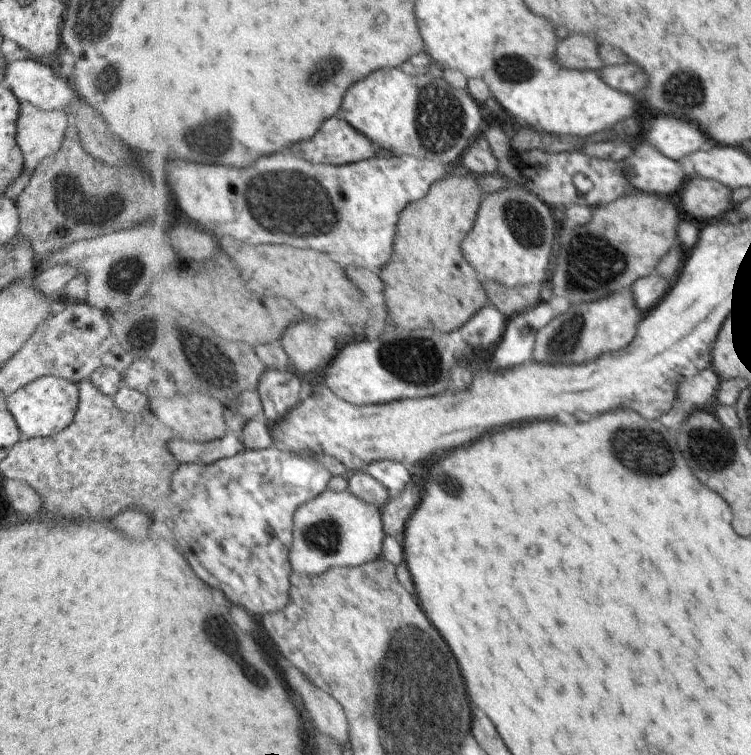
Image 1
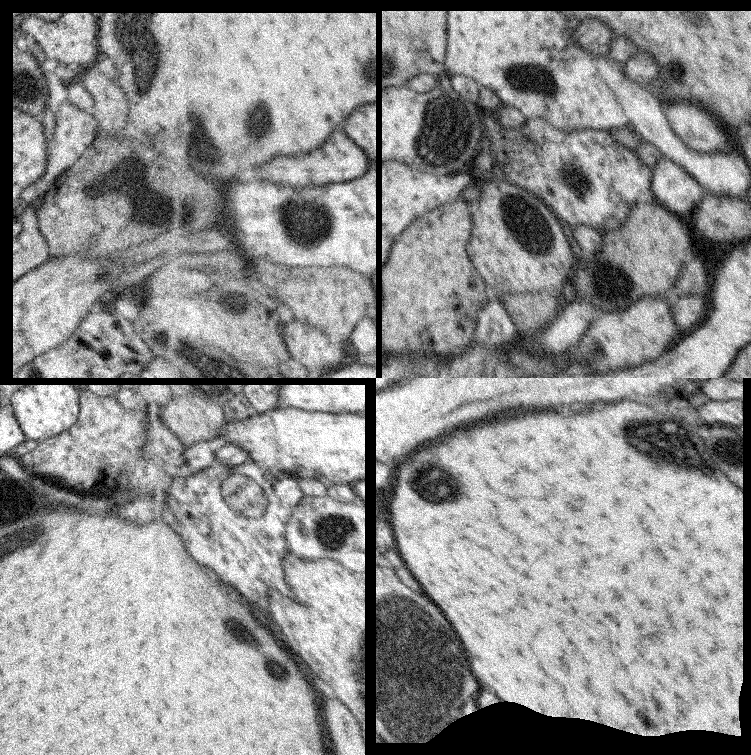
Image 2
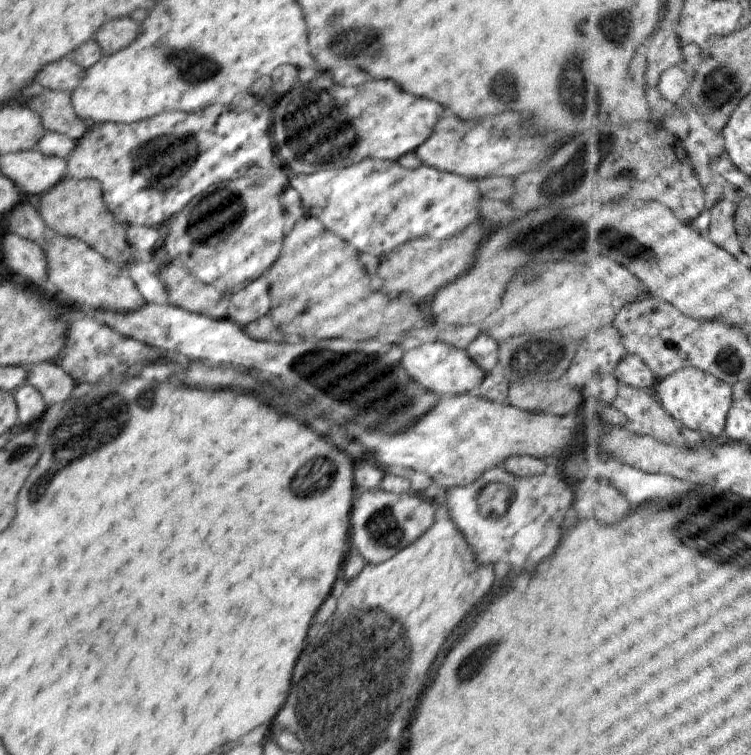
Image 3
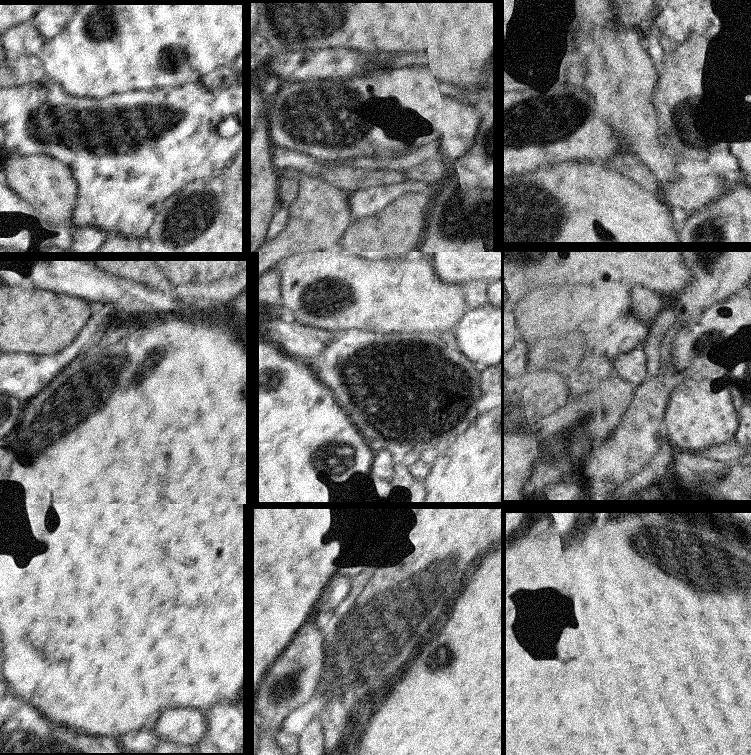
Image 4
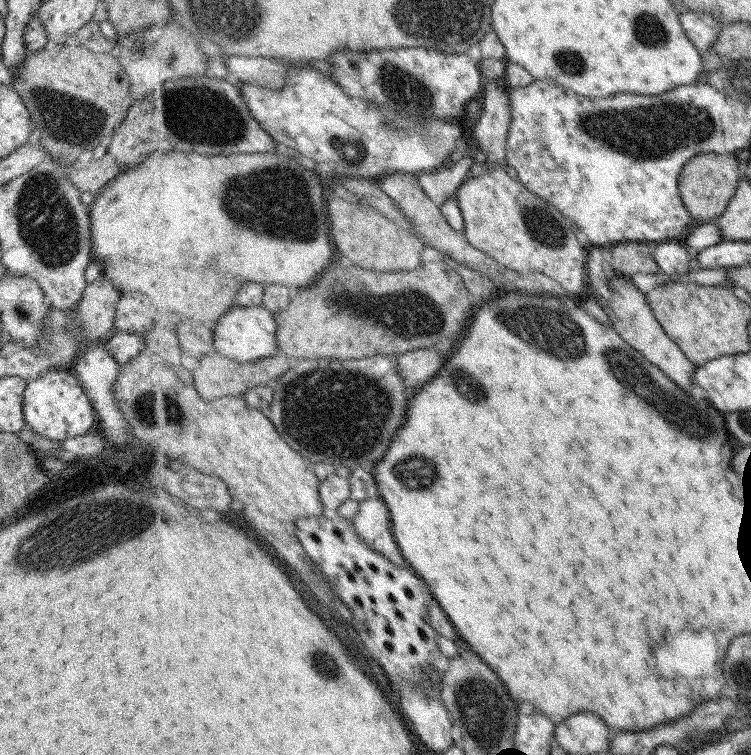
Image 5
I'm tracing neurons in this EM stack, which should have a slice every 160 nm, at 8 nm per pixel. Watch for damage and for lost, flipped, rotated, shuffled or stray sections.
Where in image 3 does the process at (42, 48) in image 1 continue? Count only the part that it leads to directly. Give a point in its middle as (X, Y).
(701, 17)

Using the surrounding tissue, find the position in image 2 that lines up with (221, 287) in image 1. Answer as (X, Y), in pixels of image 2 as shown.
(235, 312)

